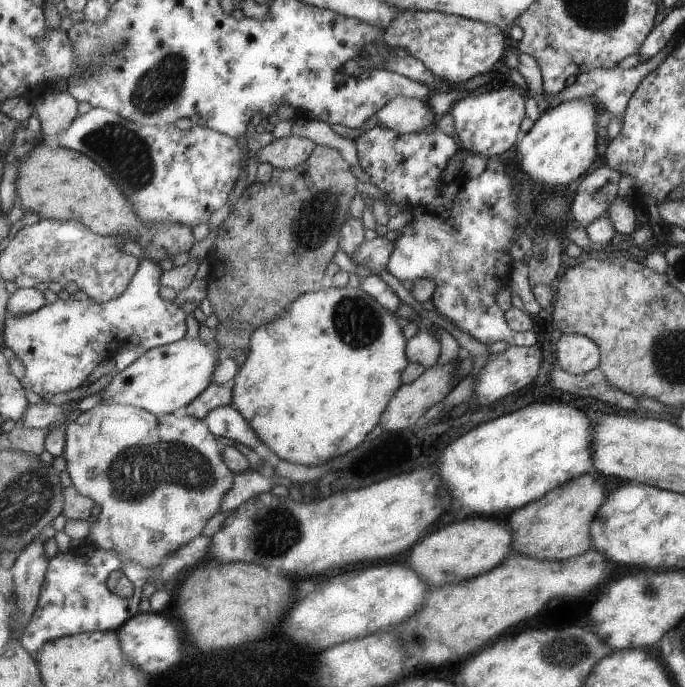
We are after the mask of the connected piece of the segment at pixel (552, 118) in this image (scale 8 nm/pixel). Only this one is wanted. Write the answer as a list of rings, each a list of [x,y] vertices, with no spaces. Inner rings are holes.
[[[586,99],[567,100],[550,105],[525,133],[518,144],[518,160],[525,174],[544,190],[560,191],[556,186],[566,186],[584,174],[596,158],[596,108]]]

